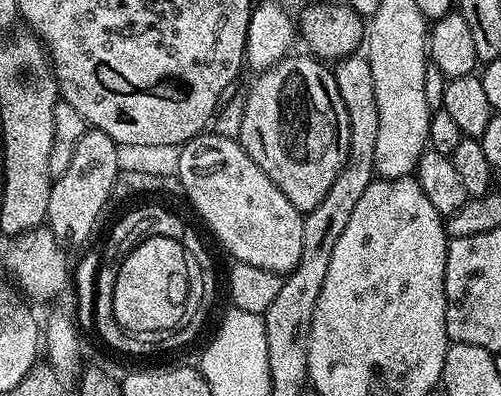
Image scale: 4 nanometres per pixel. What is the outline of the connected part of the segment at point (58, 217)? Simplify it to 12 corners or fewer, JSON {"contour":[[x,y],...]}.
{"contour":[[85,130],[54,180],[47,226],[64,245],[92,235],[122,170],[109,135]]}

